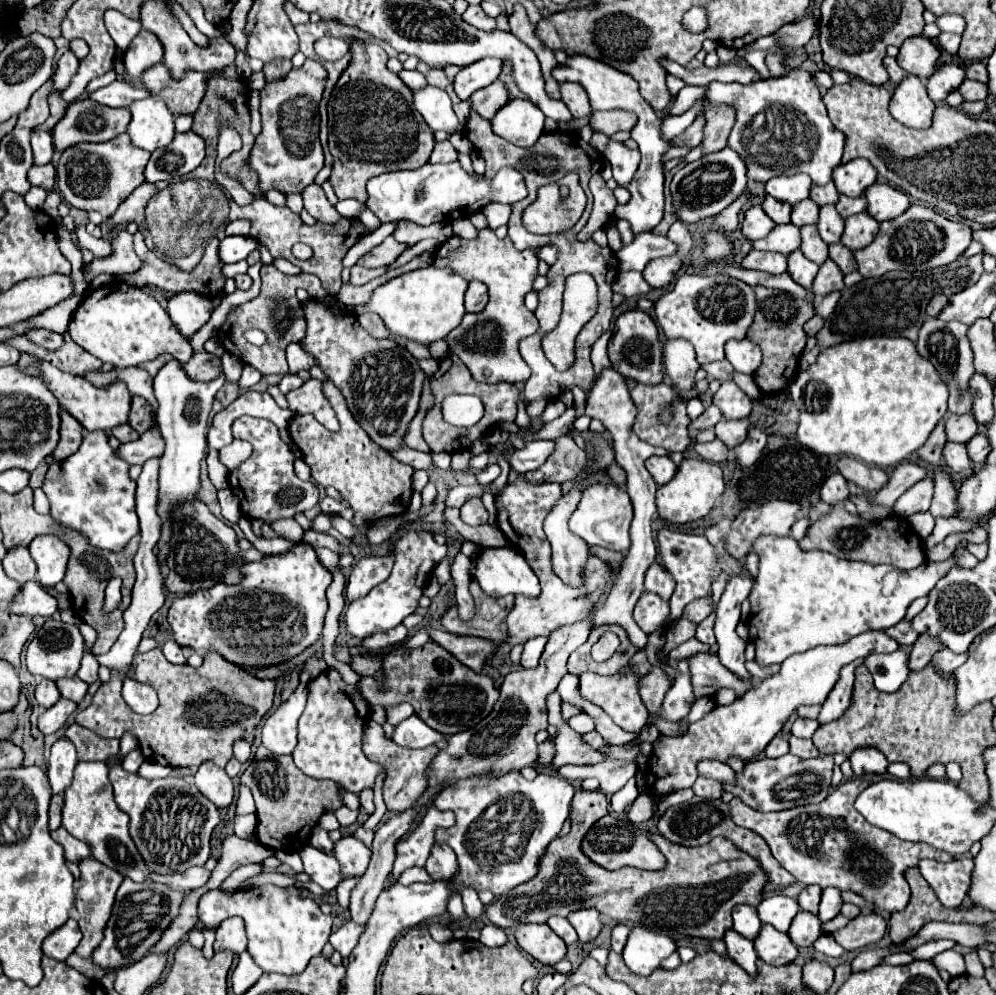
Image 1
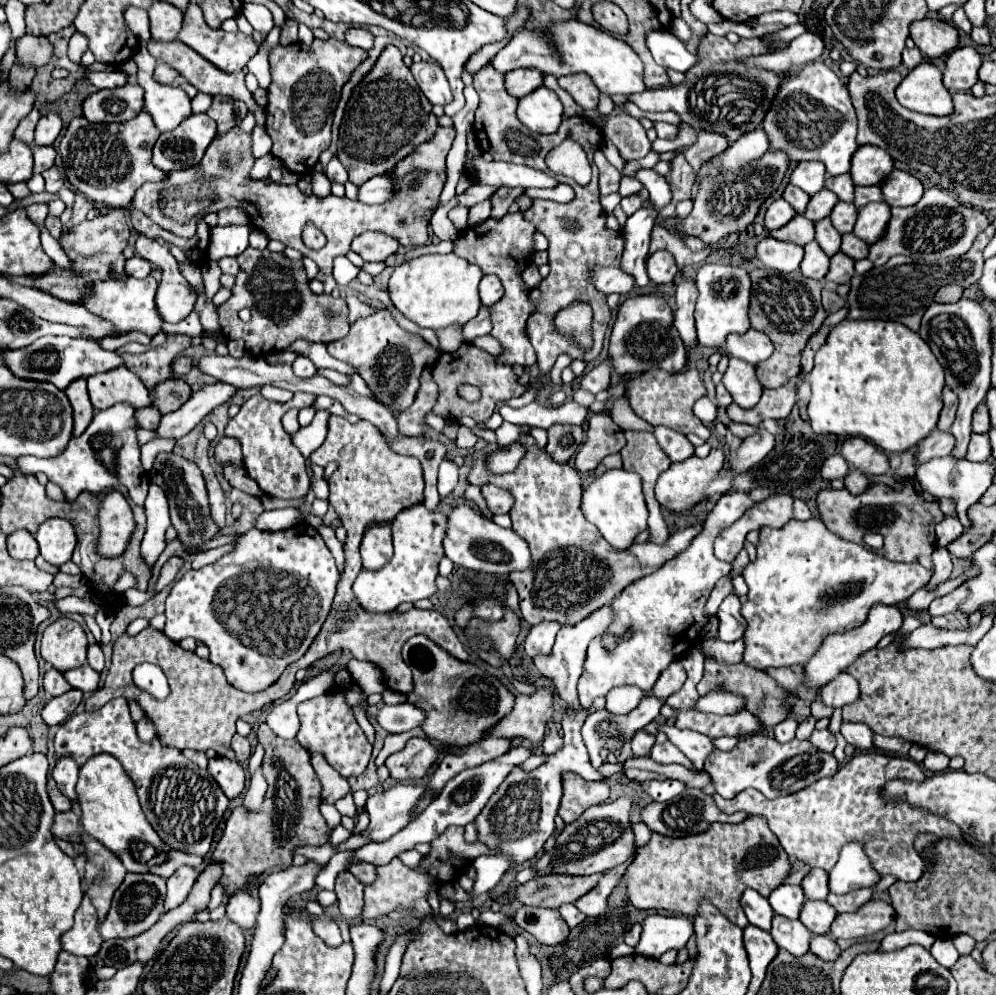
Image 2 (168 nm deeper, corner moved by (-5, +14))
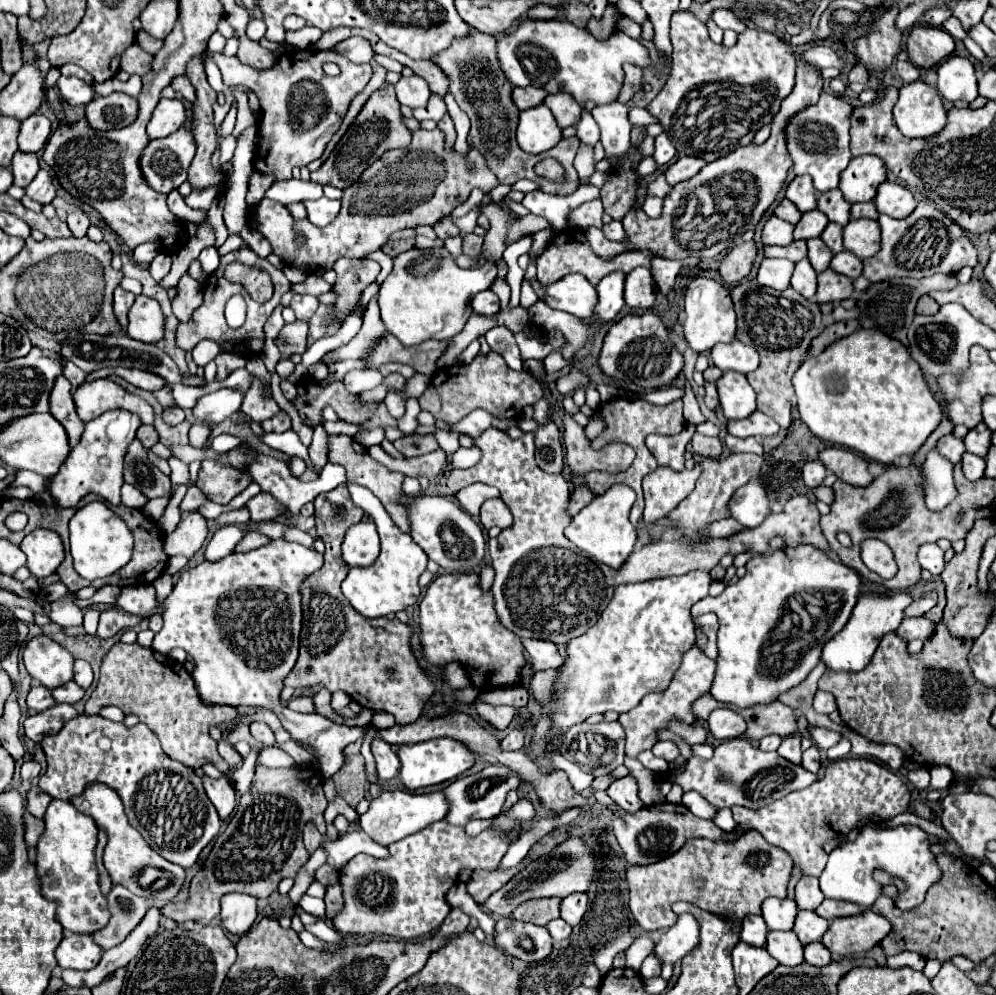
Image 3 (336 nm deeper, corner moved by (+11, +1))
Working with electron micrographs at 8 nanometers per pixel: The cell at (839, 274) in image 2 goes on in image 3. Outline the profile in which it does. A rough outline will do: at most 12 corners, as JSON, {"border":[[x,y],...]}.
{"border":[[832,269],[818,273],[816,301],[852,295],[852,279]]}

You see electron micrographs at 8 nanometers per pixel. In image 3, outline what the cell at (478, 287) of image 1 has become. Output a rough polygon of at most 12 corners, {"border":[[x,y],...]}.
{"border":[[490,289],[472,299],[472,311],[492,317],[500,301]]}

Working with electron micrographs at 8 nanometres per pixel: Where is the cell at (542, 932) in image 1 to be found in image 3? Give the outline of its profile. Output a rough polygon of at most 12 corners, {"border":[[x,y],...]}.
{"border":[[498,919],[496,945],[522,961],[552,951],[546,927]]}

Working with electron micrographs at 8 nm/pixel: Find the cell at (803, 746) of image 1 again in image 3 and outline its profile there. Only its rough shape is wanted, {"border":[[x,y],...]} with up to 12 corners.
{"border":[[812,745],[802,753],[802,767],[820,769],[820,751]]}

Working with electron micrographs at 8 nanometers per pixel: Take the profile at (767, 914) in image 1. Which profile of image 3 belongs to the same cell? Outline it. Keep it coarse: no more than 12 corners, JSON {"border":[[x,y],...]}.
{"border":[[768,897],[762,917],[770,931],[788,931],[798,907],[794,899]]}

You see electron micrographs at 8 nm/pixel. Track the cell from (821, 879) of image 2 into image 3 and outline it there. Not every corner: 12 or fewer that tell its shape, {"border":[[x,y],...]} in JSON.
{"border":[[816,877],[796,885],[798,909],[816,909],[824,901]]}

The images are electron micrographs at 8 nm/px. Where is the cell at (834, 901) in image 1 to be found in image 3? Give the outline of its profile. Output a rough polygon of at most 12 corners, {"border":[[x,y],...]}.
{"border":[[916,825],[860,829],[828,855],[820,891],[864,909],[880,897],[874,869],[904,879],[912,909],[940,879]]}

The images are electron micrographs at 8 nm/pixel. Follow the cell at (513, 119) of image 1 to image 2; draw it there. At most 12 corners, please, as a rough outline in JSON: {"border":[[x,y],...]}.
{"border":[[544,86],[520,98],[520,122],[538,134],[560,128],[560,98]]}

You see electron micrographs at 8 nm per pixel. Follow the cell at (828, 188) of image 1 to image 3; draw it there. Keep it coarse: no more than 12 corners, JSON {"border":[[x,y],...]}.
{"border":[[840,189],[818,197],[818,209],[834,223],[850,221],[850,203]]}

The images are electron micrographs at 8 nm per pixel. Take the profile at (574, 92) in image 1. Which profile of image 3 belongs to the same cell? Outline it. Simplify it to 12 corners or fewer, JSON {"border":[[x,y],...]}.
{"border":[[568,93],[544,99],[558,127],[570,127],[580,119],[582,105]]}

